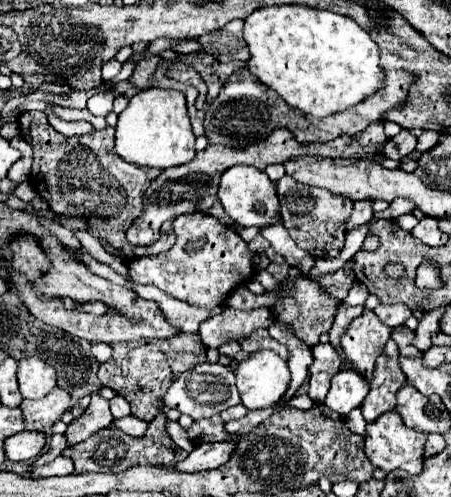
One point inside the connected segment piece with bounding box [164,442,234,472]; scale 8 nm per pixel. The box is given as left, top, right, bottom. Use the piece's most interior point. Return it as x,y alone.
205,456

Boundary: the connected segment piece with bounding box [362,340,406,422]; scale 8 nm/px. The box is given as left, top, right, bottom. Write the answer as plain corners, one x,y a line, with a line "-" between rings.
390,340
384,352
376,360
374,380
370,382
370,392
362,402
362,412
366,422
376,420
380,414
396,408
396,392
406,384
406,376
398,368
398,348

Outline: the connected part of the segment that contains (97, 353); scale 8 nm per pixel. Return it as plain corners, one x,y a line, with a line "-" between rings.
96,342
92,344
92,354
98,362
106,362
110,360
110,354
112,354
112,346
110,344
104,344
104,342

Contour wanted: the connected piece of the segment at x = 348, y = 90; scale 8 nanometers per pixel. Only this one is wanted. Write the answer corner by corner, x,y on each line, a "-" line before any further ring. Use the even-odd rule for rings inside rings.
266,6
246,18
244,38
250,48
248,70
278,92
292,108
314,118
342,112
374,96
386,74
378,66
380,48
352,18
306,6

